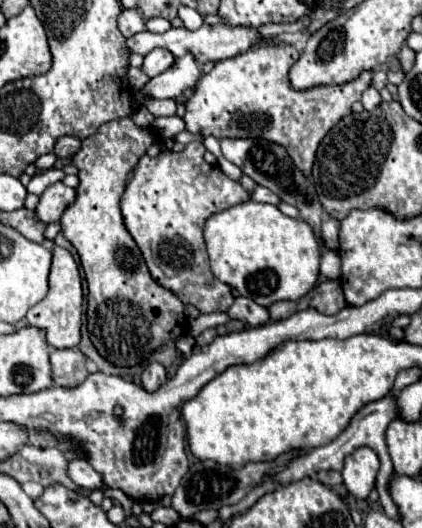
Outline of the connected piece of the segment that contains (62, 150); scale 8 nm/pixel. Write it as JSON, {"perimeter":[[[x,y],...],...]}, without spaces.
{"perimeter":[[[63,136],[63,138],[59,138],[57,144],[55,144],[55,154],[57,154],[59,158],[69,158],[69,156],[73,156],[79,148],[81,148],[81,140],[79,140],[79,138],[75,138],[75,136]]]}

